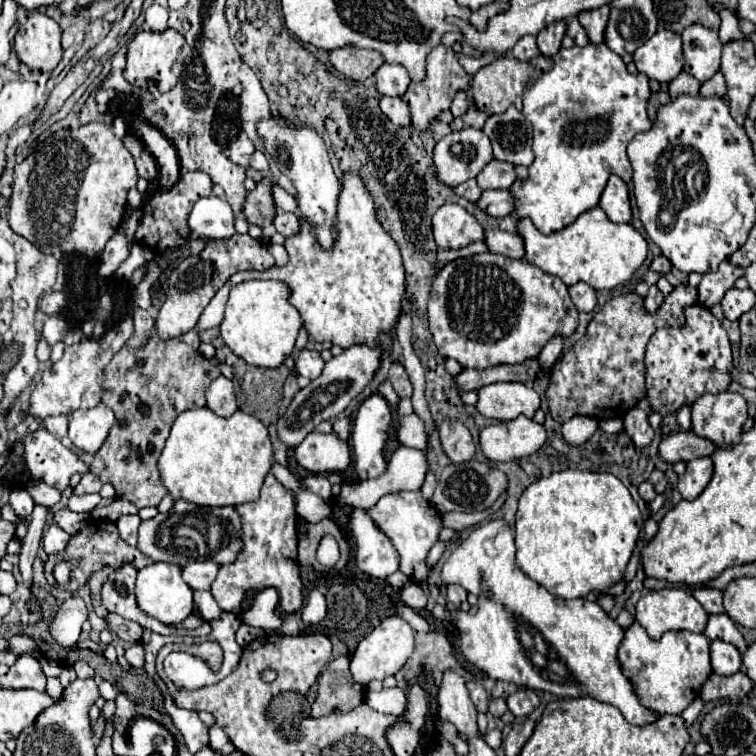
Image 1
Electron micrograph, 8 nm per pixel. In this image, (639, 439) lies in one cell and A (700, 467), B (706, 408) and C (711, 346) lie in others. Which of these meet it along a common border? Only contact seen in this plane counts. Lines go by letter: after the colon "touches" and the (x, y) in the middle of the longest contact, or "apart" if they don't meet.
A: apart
B: apart
C: touches (649, 404)

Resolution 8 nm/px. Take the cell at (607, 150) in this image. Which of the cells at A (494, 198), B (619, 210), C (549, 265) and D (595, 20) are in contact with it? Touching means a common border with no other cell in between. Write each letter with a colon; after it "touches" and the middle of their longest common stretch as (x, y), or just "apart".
A: touches (514, 201)
B: touches (607, 182)
C: touches (558, 229)
D: touches (596, 43)

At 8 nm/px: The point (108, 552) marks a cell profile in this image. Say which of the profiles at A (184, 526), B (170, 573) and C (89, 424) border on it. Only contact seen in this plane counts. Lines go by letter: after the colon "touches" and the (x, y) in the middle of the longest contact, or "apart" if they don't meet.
A: touches (144, 553)
B: touches (145, 565)
C: apart

